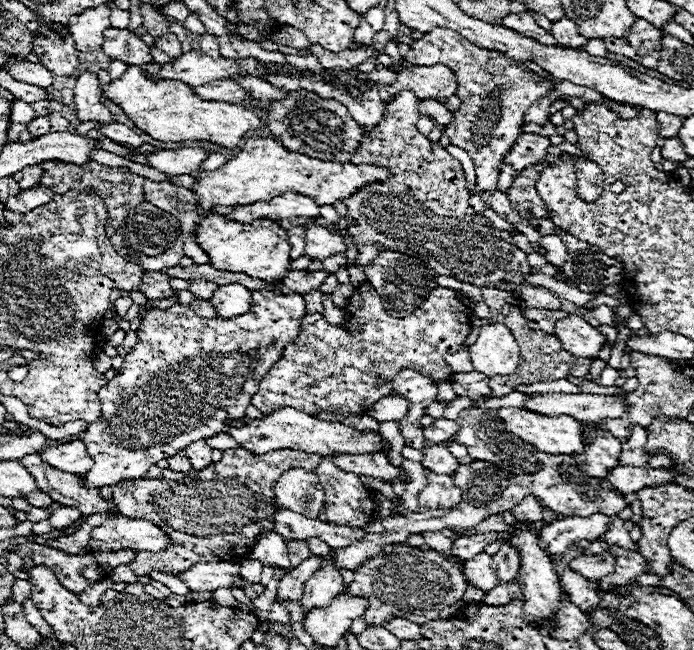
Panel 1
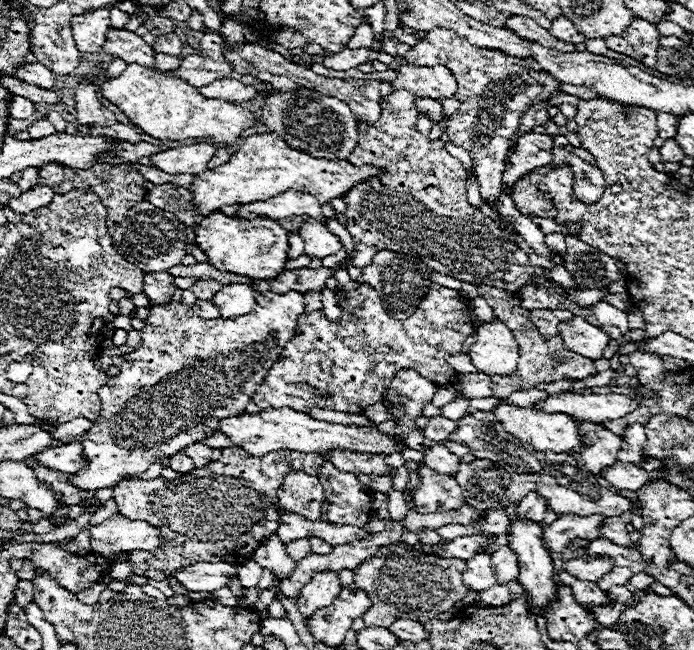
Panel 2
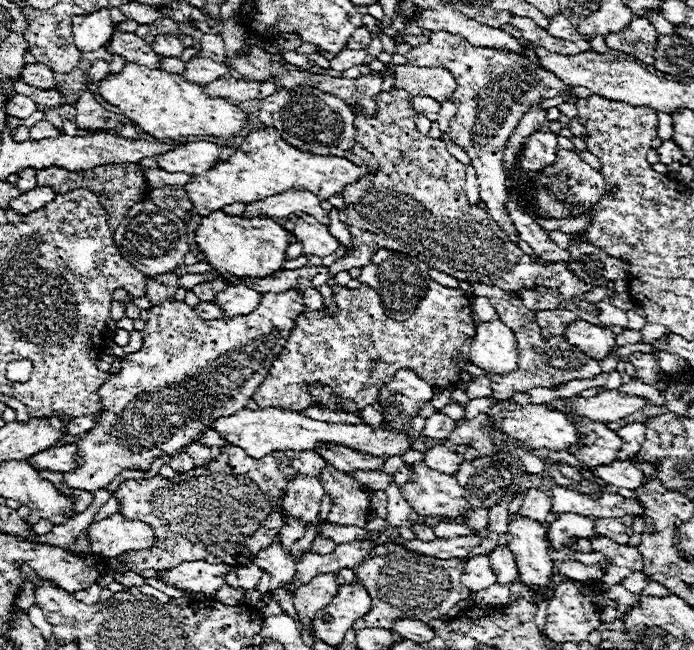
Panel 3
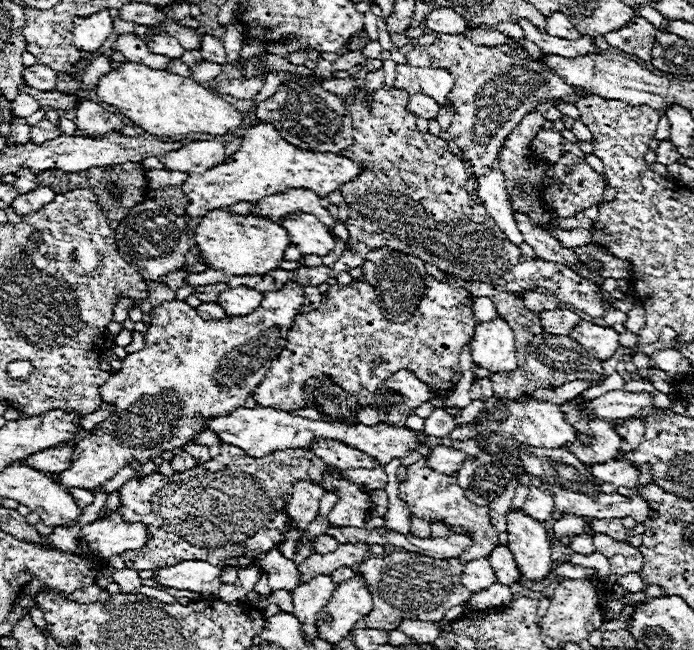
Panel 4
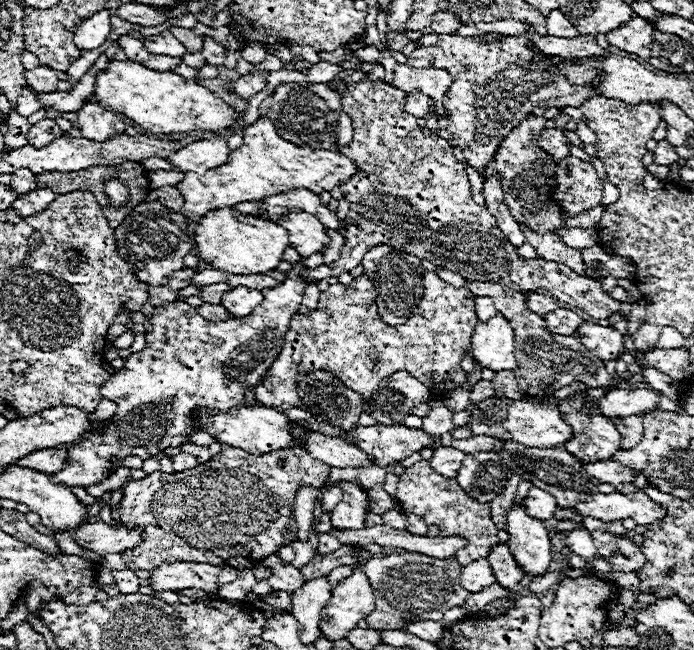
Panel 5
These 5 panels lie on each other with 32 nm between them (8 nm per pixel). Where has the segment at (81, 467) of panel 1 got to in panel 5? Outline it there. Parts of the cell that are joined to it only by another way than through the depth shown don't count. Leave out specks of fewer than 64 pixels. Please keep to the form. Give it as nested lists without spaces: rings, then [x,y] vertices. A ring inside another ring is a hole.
[[[56,448],[56,450],[38,450],[34,454],[28,454],[16,460],[16,464],[32,470],[40,470],[44,474],[54,474],[66,466],[66,460],[68,460],[68,448],[62,448],[62,450]]]

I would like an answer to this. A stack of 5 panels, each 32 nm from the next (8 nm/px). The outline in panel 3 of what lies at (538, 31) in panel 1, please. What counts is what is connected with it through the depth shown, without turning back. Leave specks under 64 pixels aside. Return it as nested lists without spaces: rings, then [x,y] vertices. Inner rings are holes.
[[[524,16],[512,18],[510,26],[518,28],[528,42],[532,42],[536,46],[542,46],[542,48],[546,48],[550,52],[558,52],[558,54],[566,54],[568,56],[568,54],[580,54],[580,52],[588,52],[590,50],[588,40],[580,40],[580,42],[572,44],[572,42],[566,42],[566,40],[554,38],[546,30],[542,30],[540,26],[536,26],[530,18],[524,18]]]

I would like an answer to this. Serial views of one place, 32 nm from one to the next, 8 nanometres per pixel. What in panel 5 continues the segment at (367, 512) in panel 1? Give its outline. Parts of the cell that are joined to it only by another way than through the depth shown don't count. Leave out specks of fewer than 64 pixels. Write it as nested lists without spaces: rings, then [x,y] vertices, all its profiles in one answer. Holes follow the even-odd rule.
[[[330,478],[326,480],[326,488],[330,486],[340,486],[342,488],[342,499],[336,508],[330,512],[330,522],[334,528],[346,530],[346,528],[364,528],[364,518],[369,507],[368,496],[366,492],[360,490],[358,484],[354,482],[334,482],[330,484]]]

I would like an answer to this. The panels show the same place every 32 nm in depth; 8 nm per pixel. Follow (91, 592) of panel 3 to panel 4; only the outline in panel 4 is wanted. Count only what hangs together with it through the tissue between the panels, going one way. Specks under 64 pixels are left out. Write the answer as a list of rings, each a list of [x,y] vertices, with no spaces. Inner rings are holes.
[[[92,584],[92,586],[88,586],[88,588],[80,588],[80,590],[72,592],[72,594],[70,594],[70,598],[72,598],[72,600],[76,600],[76,602],[82,602],[82,604],[92,604],[92,602],[96,602],[96,600],[98,600],[100,590],[102,590],[100,586]]]

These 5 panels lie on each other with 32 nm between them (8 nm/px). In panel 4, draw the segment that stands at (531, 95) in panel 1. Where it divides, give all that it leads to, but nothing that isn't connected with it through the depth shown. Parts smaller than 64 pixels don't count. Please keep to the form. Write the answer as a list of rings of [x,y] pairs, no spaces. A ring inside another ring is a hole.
[[[434,34],[434,44],[414,46],[412,52],[406,54],[410,66],[440,66],[448,68],[454,76],[452,94],[448,94],[448,104],[456,108],[452,116],[452,124],[448,128],[450,138],[464,150],[470,166],[478,178],[478,196],[484,200],[484,208],[500,230],[508,236],[508,240],[516,246],[524,242],[510,206],[508,194],[504,188],[504,174],[500,170],[500,150],[504,146],[504,138],[520,124],[520,120],[532,112],[538,104],[562,98],[566,104],[576,104],[582,96],[574,86],[568,86],[554,70],[546,68],[540,60],[528,60],[528,52],[524,48],[504,46],[476,46],[466,36],[460,34]],[[524,56],[524,58],[522,58]]]

